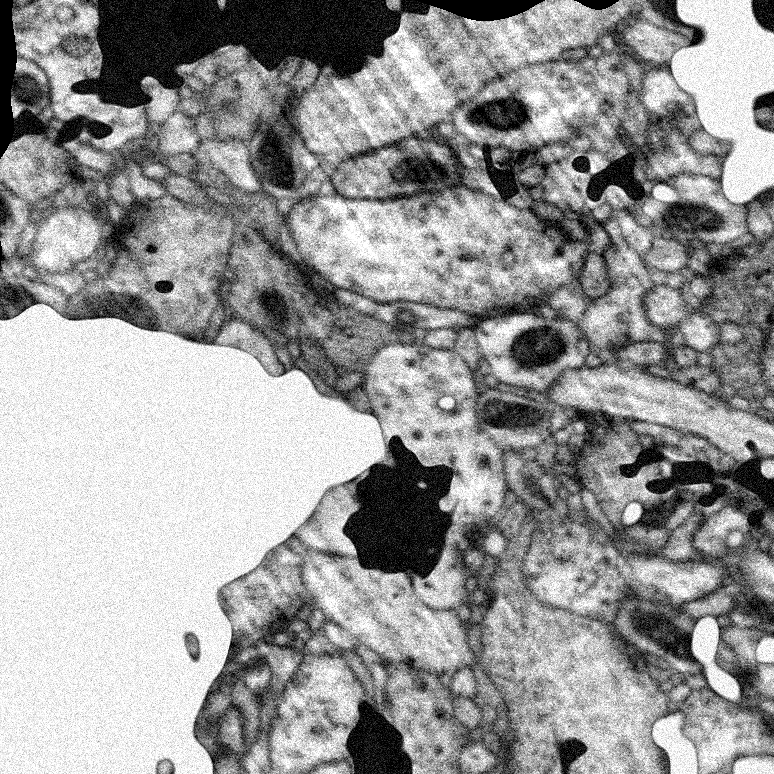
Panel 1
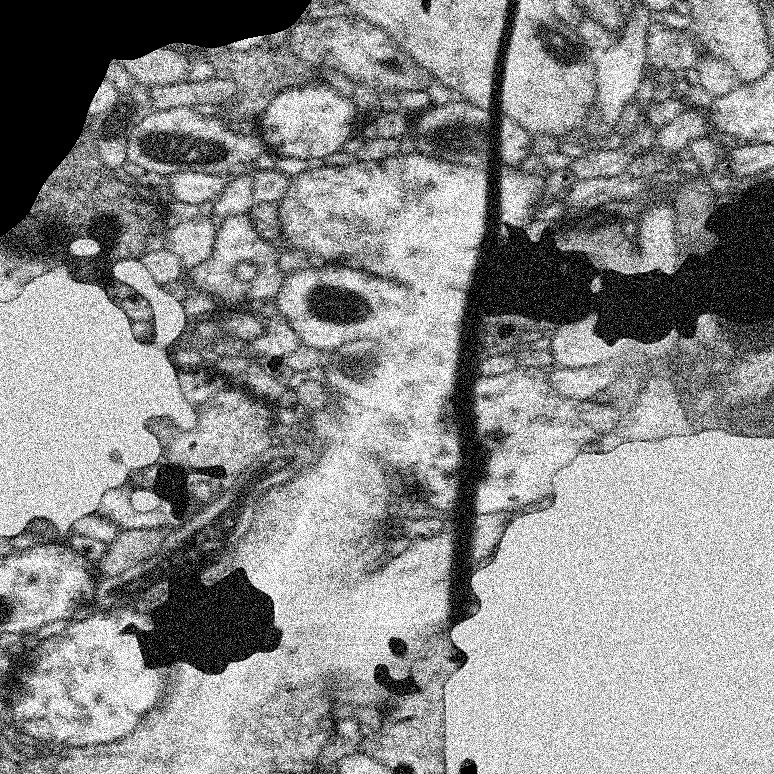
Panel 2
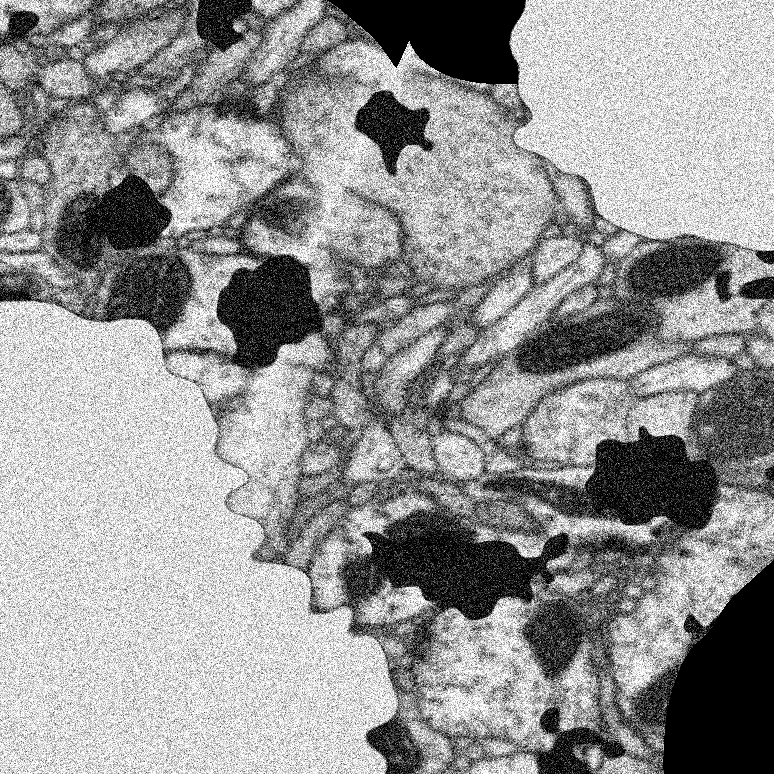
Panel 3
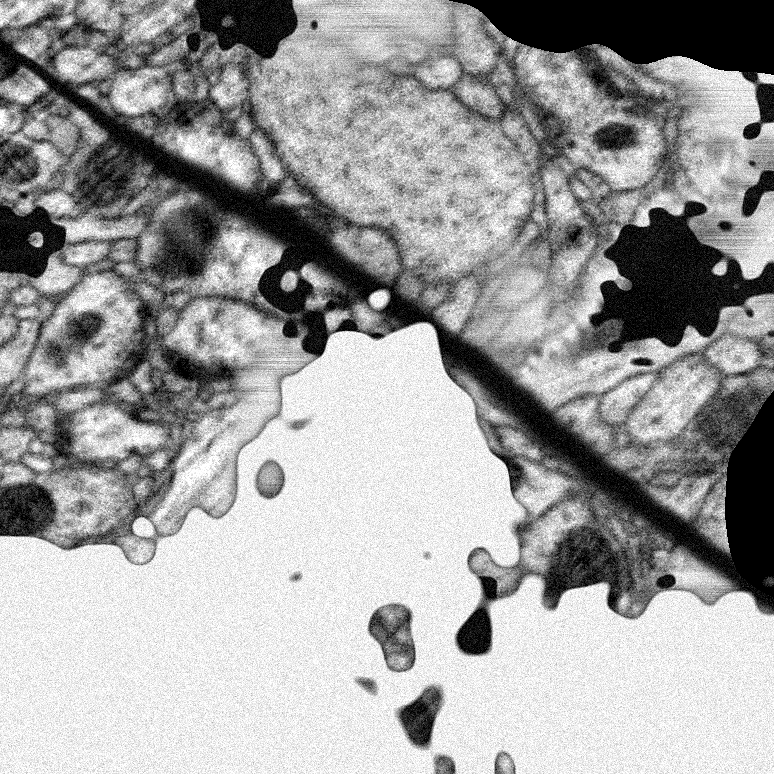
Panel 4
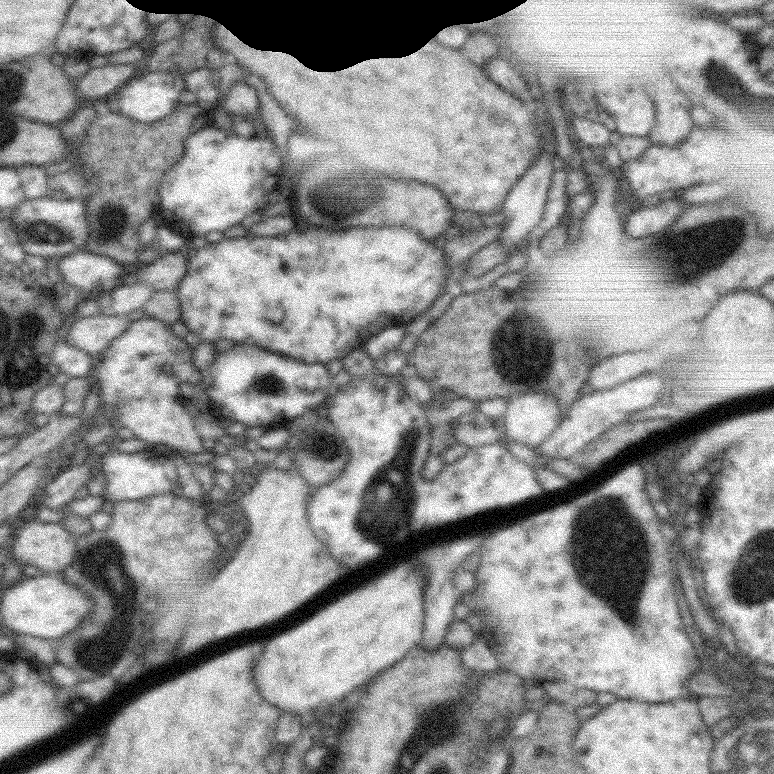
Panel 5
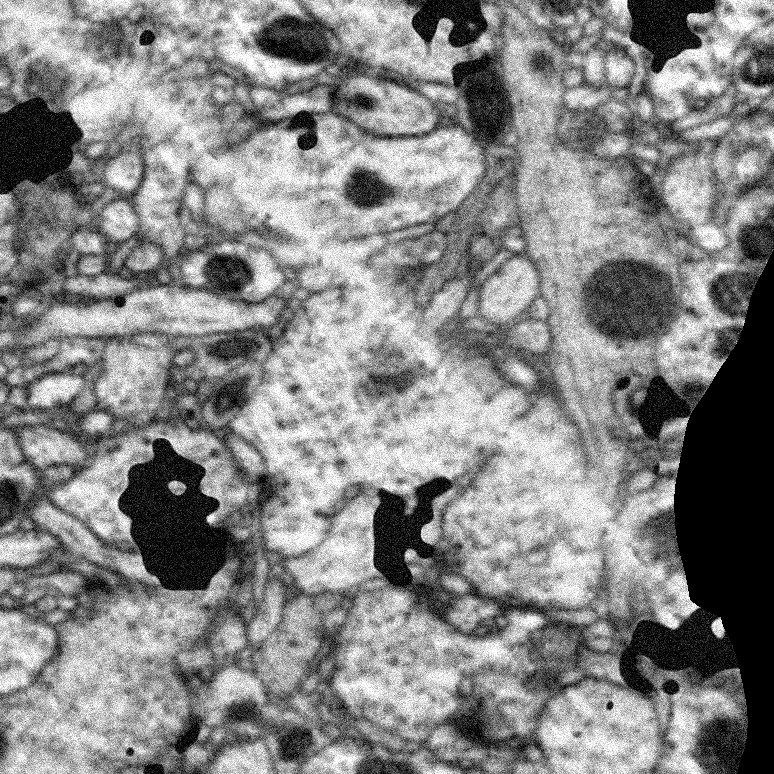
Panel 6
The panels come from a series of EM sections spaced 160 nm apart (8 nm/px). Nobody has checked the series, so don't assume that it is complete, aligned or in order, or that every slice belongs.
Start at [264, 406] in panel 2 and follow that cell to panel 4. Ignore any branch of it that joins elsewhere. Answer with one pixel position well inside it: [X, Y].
[25, 524]

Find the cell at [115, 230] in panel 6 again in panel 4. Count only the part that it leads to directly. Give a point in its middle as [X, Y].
[50, 275]

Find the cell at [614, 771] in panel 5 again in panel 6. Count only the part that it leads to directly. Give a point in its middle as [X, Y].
[602, 742]

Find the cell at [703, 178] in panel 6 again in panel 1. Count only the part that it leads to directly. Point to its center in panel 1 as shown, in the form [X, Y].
[70, 234]

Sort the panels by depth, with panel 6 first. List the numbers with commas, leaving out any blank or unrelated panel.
6, 1, 2, 5, 4, 3

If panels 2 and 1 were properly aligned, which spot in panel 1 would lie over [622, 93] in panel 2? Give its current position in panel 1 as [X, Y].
[259, 123]

